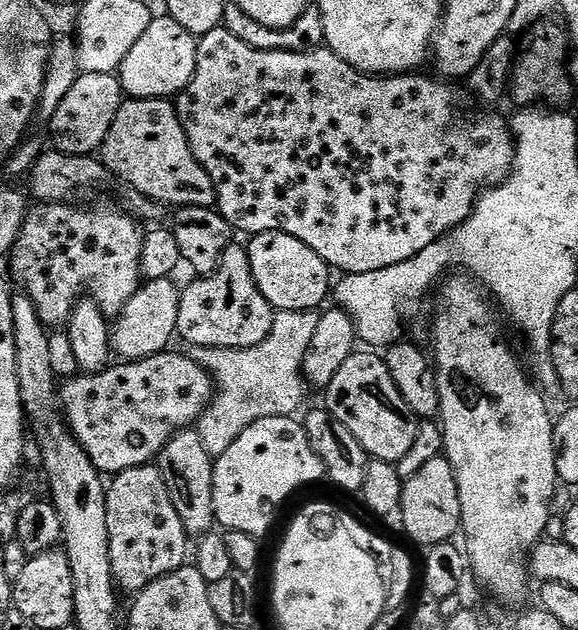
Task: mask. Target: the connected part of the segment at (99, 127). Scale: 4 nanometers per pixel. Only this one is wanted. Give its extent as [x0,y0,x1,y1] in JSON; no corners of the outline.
[49,74,125,156]

